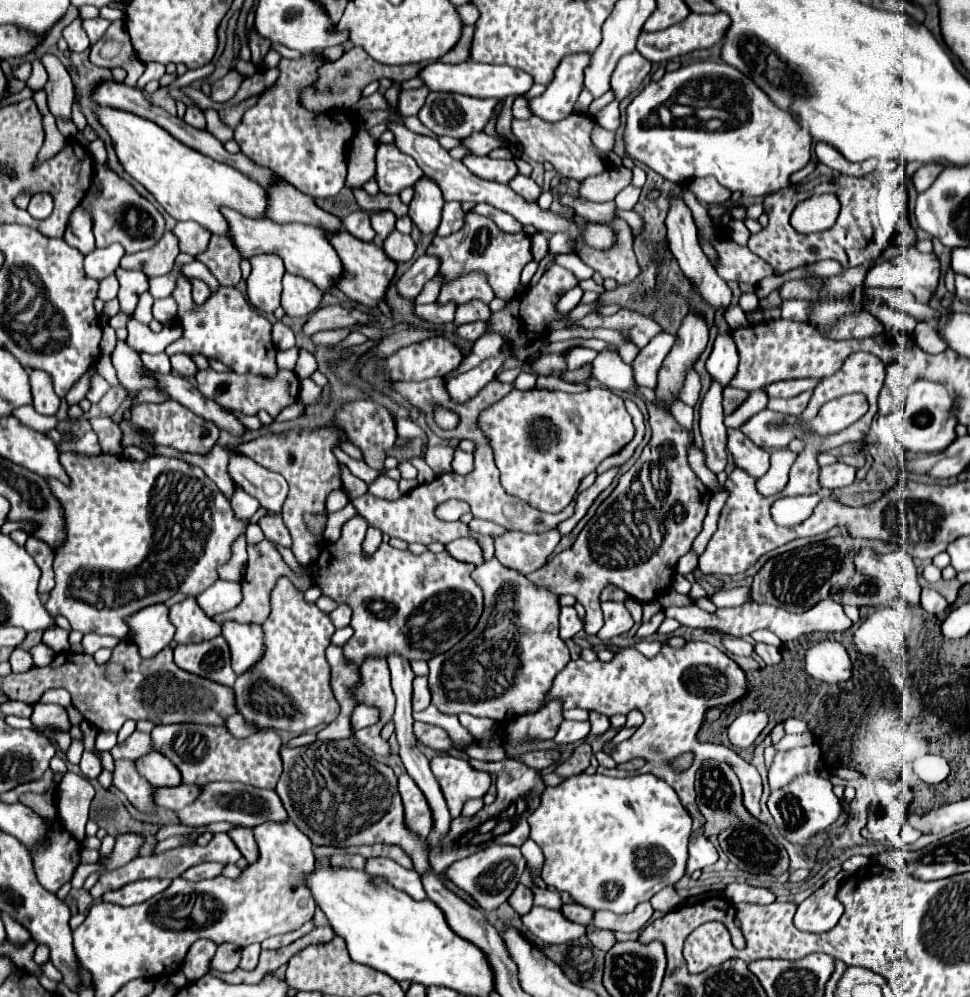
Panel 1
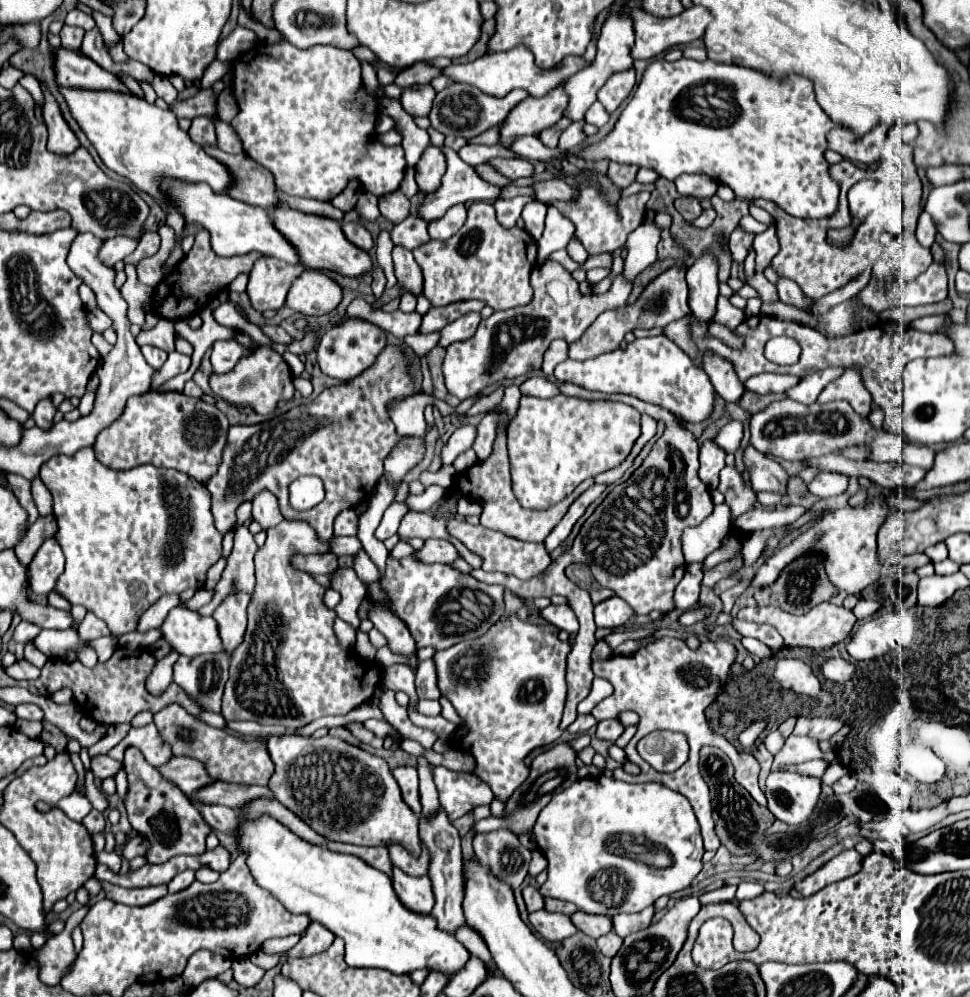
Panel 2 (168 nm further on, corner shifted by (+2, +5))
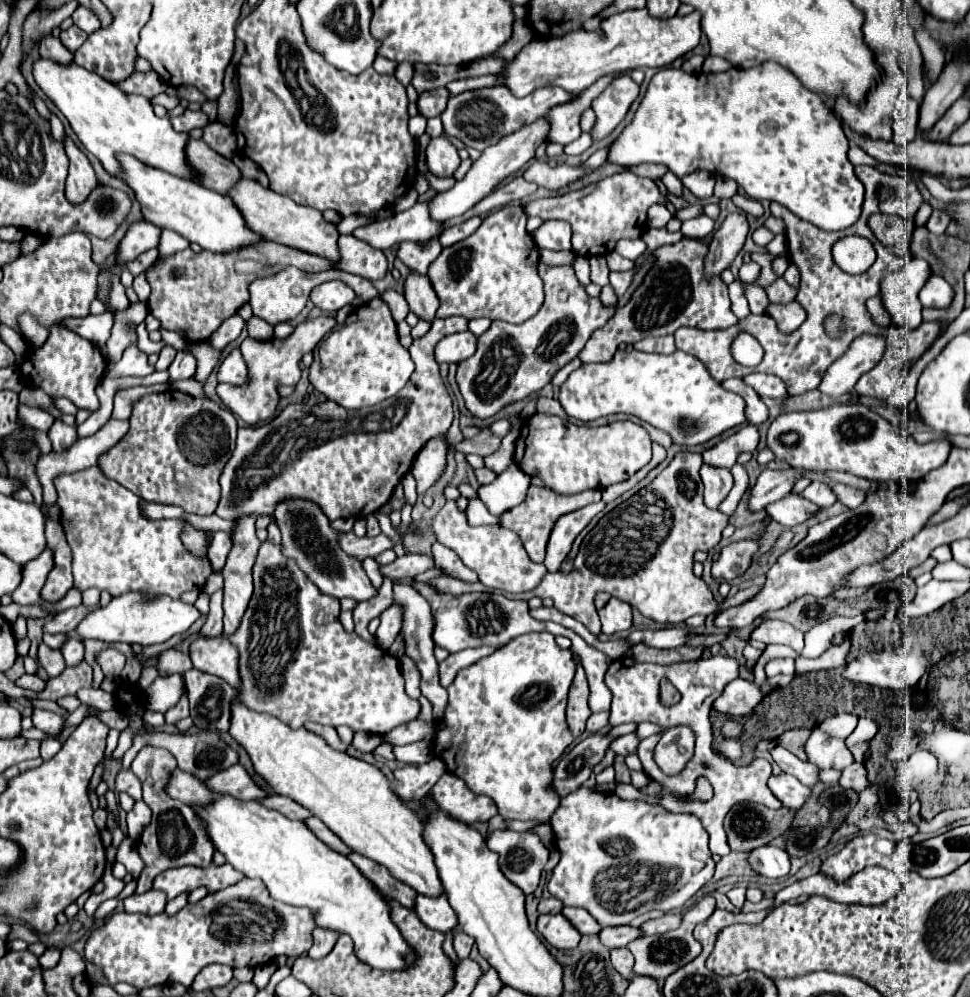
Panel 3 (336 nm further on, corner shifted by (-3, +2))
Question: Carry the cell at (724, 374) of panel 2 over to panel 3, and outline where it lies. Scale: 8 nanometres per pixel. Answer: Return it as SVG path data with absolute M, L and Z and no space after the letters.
M723 381L721 385L745 399L745 403L747 403L745 413L747 413L747 419L751 425L761 425L769 419L769 409L761 401L761 397L753 391L753 387L747 387L743 381Z

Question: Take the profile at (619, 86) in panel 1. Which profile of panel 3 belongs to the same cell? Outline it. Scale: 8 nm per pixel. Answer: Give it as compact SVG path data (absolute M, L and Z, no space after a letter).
M619 75L613 79L607 89L593 99L591 109L595 111L595 125L591 129L593 143L611 135L611 131L625 119L631 103L639 95L639 85L629 75Z

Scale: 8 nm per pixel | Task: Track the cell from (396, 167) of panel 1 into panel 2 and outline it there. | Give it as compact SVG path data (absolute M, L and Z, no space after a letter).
M282 40L276 46L246 52L234 62L232 90L240 112L230 126L240 136L244 152L274 174L276 186L282 192L328 202L340 194L352 178L358 178L360 184L376 196L390 194L400 186L406 172L402 146L382 146L374 140L378 98L384 96L384 92L382 88L376 96L366 92L360 76L360 62L350 50L322 44L300 50Z

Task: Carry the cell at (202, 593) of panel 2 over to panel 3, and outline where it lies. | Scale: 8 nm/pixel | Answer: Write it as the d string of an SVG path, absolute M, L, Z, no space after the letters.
M125 593L119 597L113 597L107 607L101 607L93 611L89 617L85 617L77 633L85 639L101 639L109 643L129 643L129 645L157 645L169 641L173 635L185 633L195 621L199 619L199 611L193 605L187 605L183 601L175 601L169 597L155 595L147 599L143 593Z

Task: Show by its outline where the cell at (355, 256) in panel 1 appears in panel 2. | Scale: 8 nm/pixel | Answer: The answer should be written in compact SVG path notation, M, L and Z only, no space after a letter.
M278 206L272 212L272 220L276 228L294 244L294 248L300 254L300 260L306 268L312 270L330 270L348 278L358 278L364 276L374 268L372 258L368 252L362 248L356 248L352 242L346 240L342 232L342 224L334 218L324 218L324 216L314 216L314 214L304 214L300 210L292 210L288 206Z

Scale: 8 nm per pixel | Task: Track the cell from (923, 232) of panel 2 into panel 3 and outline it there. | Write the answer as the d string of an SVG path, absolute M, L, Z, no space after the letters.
M935 209L933 215L931 215L931 219L929 219L929 223L927 223L925 227L927 227L929 231L933 231L933 233L945 233L949 221L951 221L951 219L949 219L949 215L945 215L943 209Z

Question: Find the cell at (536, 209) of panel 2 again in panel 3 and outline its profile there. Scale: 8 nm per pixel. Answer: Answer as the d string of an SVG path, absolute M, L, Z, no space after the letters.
M545 221L535 233L533 239L537 247L551 251L571 251L571 227L565 221Z

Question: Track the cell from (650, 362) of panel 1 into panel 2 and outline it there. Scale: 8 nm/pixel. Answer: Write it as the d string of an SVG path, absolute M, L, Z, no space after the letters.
M664 334L640 338L626 346L626 350L612 350L588 360L564 360L554 370L556 380L574 382L588 390L606 394L630 394L646 402L654 402L674 412L682 422L702 422L712 412L714 388L702 368L696 368L690 356L680 350Z

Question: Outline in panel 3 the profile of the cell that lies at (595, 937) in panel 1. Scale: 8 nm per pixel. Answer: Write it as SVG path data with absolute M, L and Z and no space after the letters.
M627 947L611 949L611 963L627 981L633 977L633 955Z

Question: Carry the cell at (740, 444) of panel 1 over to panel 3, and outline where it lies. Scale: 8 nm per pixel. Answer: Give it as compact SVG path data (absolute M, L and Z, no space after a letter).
M789 493L785 495L781 501L777 503L771 503L767 507L767 513L773 521L781 523L783 527L795 527L795 525L801 525L805 523L807 519L811 519L811 515L815 515L819 511L817 505L809 503L807 499L795 495L795 493Z

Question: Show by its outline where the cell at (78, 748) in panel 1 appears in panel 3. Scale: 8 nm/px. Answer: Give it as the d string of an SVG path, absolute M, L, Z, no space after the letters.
M125 836L119 846L116 861L125 866L127 872L132 874L133 879L138 880L144 868L144 862L137 851L136 841Z

